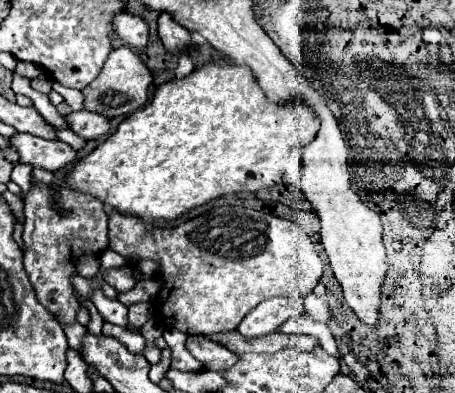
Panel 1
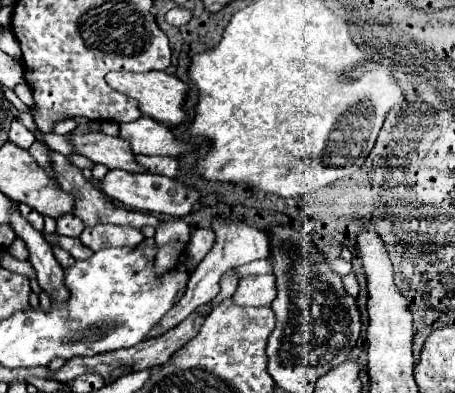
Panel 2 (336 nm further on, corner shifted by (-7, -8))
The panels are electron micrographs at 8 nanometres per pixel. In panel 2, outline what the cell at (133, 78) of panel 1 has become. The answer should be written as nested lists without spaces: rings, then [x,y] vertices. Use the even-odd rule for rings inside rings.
[[[109,72],[107,74],[107,84],[117,90],[123,92],[131,98],[135,98],[139,102],[139,108],[143,110],[143,116],[155,118],[157,122],[169,124],[169,126],[177,126],[181,122],[187,120],[187,112],[183,110],[189,86],[185,82],[181,82],[177,76],[171,76],[167,72]]]

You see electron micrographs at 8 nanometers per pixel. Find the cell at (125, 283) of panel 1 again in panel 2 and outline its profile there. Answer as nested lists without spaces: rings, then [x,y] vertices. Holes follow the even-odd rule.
[[[45,234],[45,238],[51,244],[59,244],[63,250],[67,250],[75,260],[83,260],[89,258],[93,254],[91,248],[87,248],[85,244],[81,244],[79,238],[67,238],[67,236],[57,236],[57,234]]]

